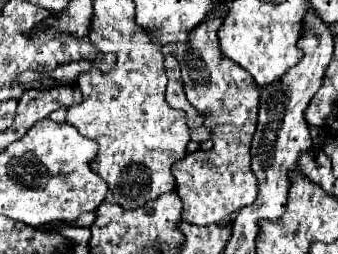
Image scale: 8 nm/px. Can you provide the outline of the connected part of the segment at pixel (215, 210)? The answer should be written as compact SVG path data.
M207 20L199 24L187 44L167 44L163 54L175 54L181 72L187 100L205 120L211 130L213 148L209 152L193 152L173 166L173 176L177 182L177 194L183 202L183 222L189 224L213 224L227 220L231 214L249 206L257 198L257 182L251 172L251 140L257 126L259 108L259 86L251 82L251 76L219 50L217 30L223 20Z

